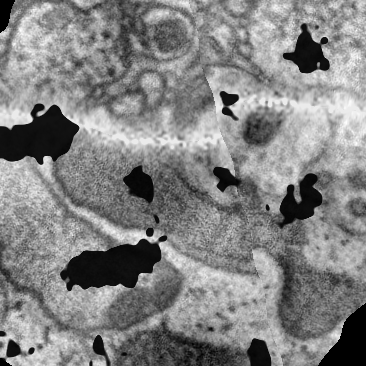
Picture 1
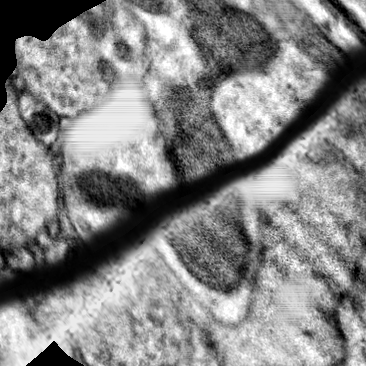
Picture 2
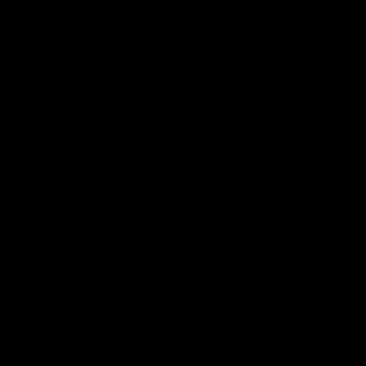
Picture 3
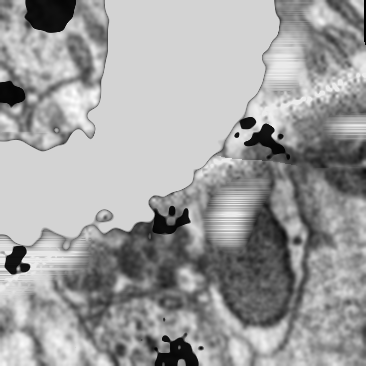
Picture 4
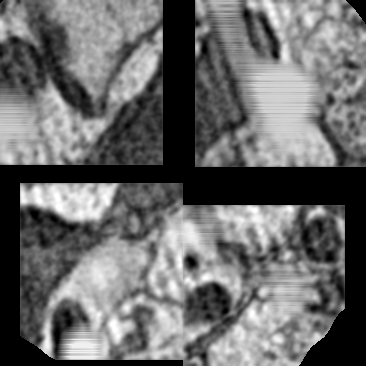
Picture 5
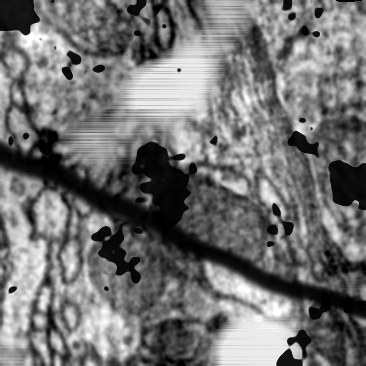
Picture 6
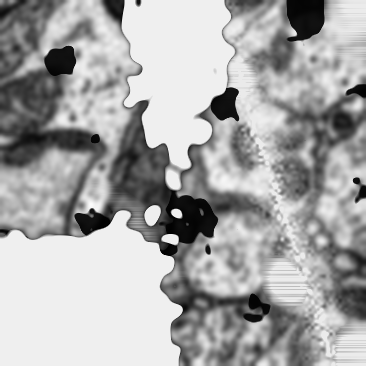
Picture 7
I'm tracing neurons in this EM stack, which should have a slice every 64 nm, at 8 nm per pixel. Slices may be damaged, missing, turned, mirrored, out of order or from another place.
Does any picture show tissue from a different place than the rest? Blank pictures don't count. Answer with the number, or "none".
6

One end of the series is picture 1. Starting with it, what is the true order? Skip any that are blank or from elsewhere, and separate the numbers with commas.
1, 2, 4, 7, 5

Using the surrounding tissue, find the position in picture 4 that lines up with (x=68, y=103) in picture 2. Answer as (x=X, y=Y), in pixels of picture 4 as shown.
(x=35, y=78)

